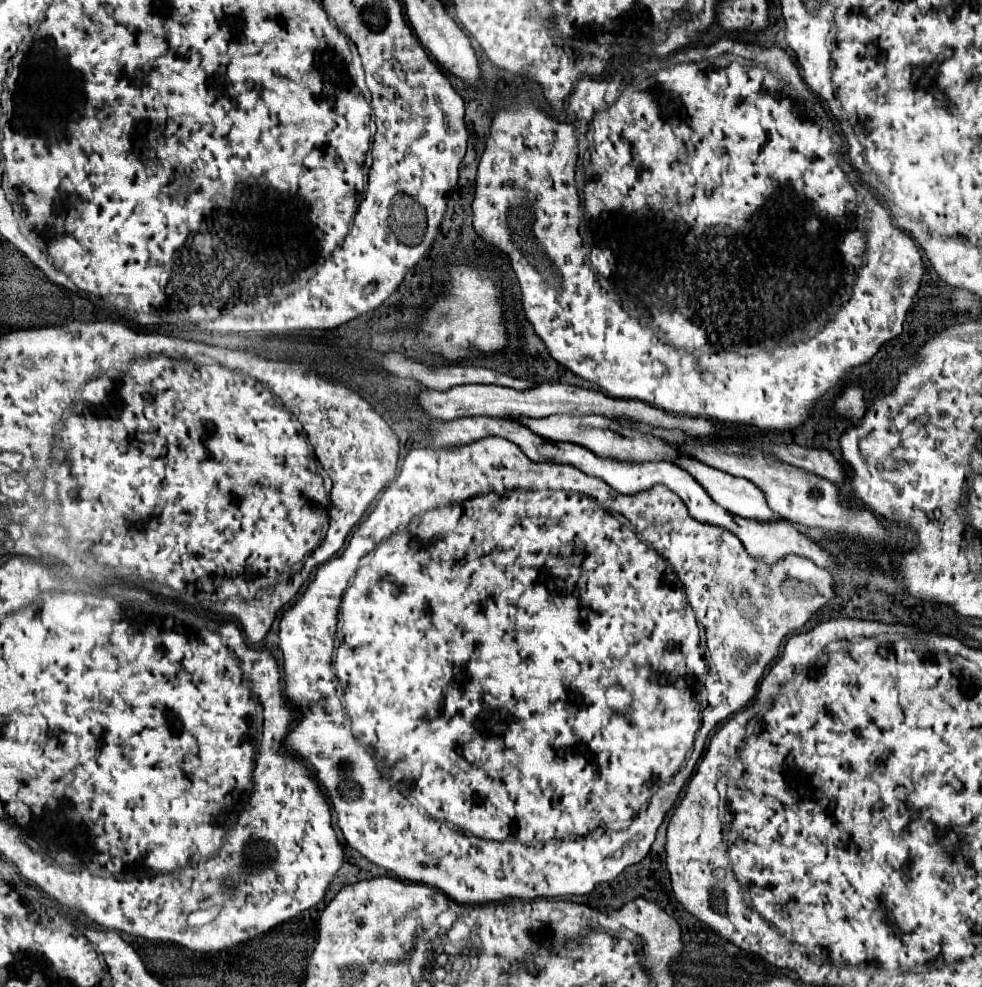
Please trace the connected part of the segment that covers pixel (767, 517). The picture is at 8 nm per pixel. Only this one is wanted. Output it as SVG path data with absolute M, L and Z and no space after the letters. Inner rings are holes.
M681 457L677 461L677 465L685 471L689 471L705 487L705 491L711 495L711 499L715 503L719 503L721 507L725 507L727 511L731 511L733 515L739 515L739 517L745 517L745 519L755 519L755 521L761 521L761 523L783 519L767 507L767 499L763 499L763 491L759 491L759 487L755 487L751 481L741 479L741 477L733 477L733 475L725 475L723 471L719 471L715 467L709 467L709 465L701 463L697 459L691 459L691 457Z

